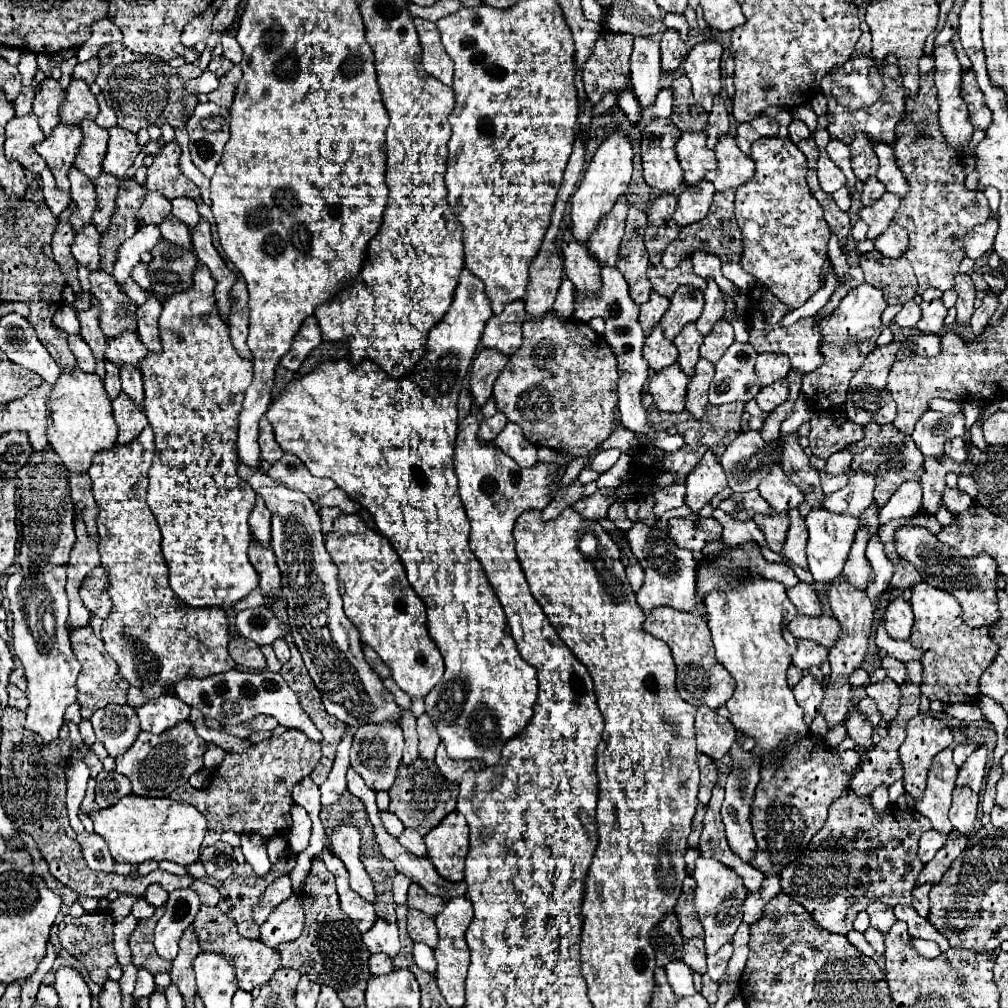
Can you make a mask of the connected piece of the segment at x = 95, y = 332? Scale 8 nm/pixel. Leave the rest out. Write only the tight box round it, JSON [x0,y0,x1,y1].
[77,303,105,353]

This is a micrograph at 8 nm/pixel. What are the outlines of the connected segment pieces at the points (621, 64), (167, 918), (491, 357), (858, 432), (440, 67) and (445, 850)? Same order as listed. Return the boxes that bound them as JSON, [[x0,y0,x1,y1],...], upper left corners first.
[[583,31,633,103],[155,887,199,961],[471,349,509,407],[809,413,863,459],[415,17,453,85],[425,811,469,881]]

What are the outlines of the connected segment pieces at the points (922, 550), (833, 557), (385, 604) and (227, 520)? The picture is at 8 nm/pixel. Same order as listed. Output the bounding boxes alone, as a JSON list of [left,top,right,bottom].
[[895,525,999,627],[805,507,859,583],[325,513,443,699],[141,265,259,607]]

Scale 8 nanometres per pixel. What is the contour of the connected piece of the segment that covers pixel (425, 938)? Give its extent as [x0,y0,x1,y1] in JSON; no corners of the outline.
[407,909,437,947]

